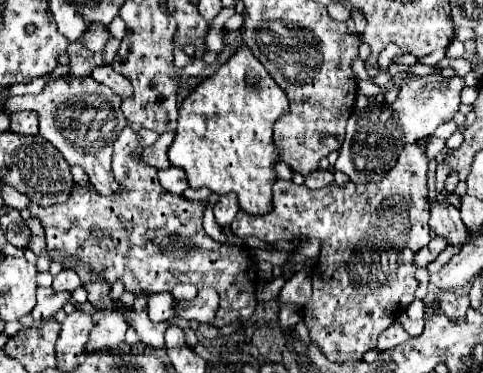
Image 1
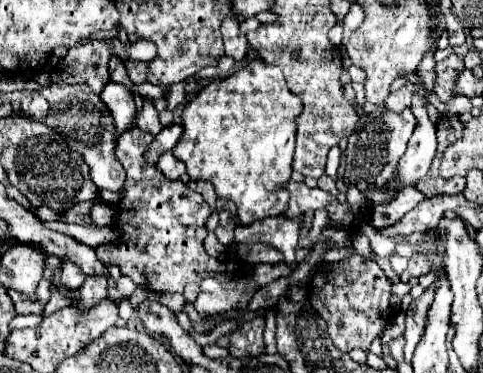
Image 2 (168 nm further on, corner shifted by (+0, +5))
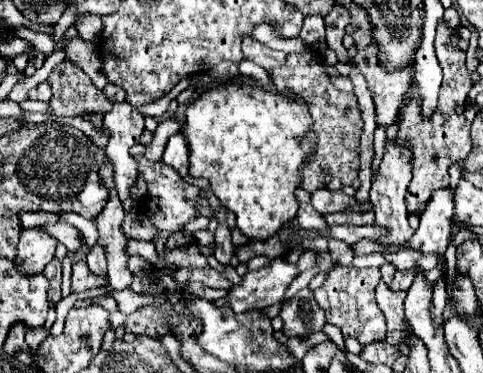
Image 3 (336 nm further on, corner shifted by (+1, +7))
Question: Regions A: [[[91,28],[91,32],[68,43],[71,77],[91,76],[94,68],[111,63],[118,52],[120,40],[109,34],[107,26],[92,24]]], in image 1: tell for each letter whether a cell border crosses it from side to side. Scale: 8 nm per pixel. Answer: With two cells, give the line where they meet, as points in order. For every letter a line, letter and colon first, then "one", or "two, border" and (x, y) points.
A: two, border (109, 34), (105, 44), (93, 51), (85, 45), (84, 36)

